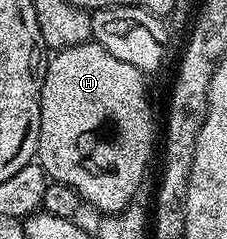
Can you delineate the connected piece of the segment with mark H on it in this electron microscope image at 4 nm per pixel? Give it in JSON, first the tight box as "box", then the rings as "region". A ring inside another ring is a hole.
{"box":[36,43,153,213],"region":[[[80,43],[74,47],[64,47],[52,56],[54,59],[44,64],[41,79],[41,124],[39,125],[39,141],[37,142],[36,162],[40,163],[45,174],[54,183],[62,183],[81,196],[86,204],[98,207],[101,213],[121,212],[138,197],[137,190],[145,179],[145,170],[149,167],[149,158],[153,155],[153,111],[149,108],[149,91],[145,88],[146,72],[135,69],[135,65],[127,65],[127,61],[119,61],[119,57],[111,57],[103,45]]]}

